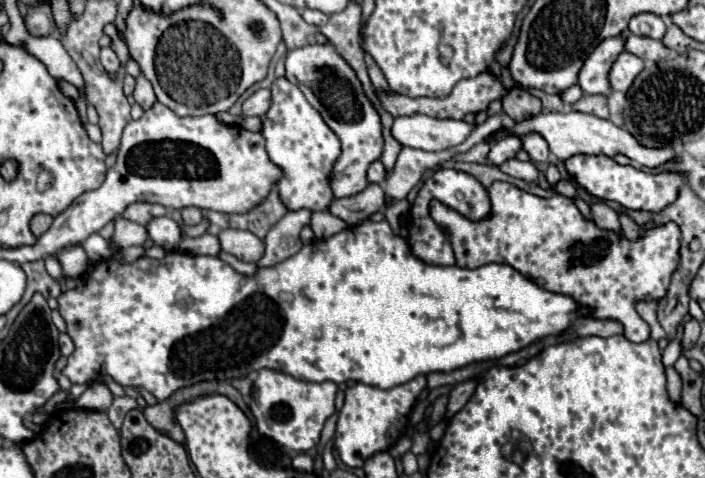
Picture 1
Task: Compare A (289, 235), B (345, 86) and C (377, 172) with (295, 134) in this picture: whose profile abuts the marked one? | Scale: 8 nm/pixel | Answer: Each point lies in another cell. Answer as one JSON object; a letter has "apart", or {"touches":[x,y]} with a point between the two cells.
{"A":{"touches":[301,208]},"B":{"touches":[325,123]},"C":"apart"}

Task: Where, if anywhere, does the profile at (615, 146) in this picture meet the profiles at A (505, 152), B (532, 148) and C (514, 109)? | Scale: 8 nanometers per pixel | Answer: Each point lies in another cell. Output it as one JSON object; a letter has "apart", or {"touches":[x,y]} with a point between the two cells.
{"A":{"touches":[512,134]},"B":{"touches":[543,137]},"C":{"touches":[529,118]}}

